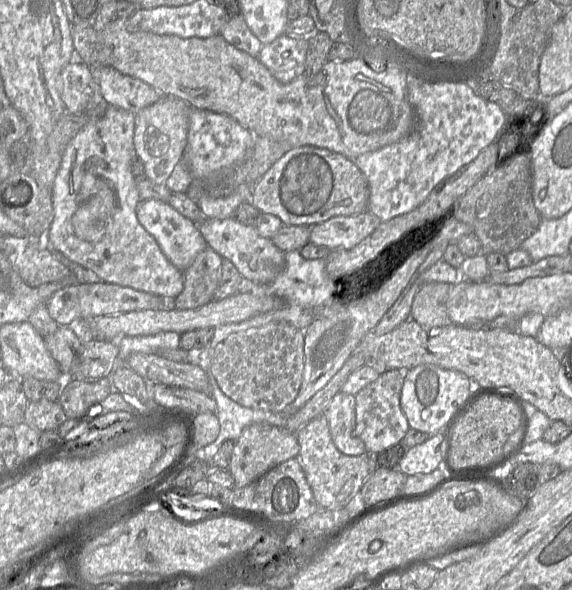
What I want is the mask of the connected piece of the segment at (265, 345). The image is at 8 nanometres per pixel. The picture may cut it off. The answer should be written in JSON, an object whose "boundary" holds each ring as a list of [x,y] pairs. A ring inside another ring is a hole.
{"boundary":[[[271,322],[230,334],[214,349],[211,372],[221,390],[238,404],[286,412],[303,380],[304,332],[286,322]]]}

